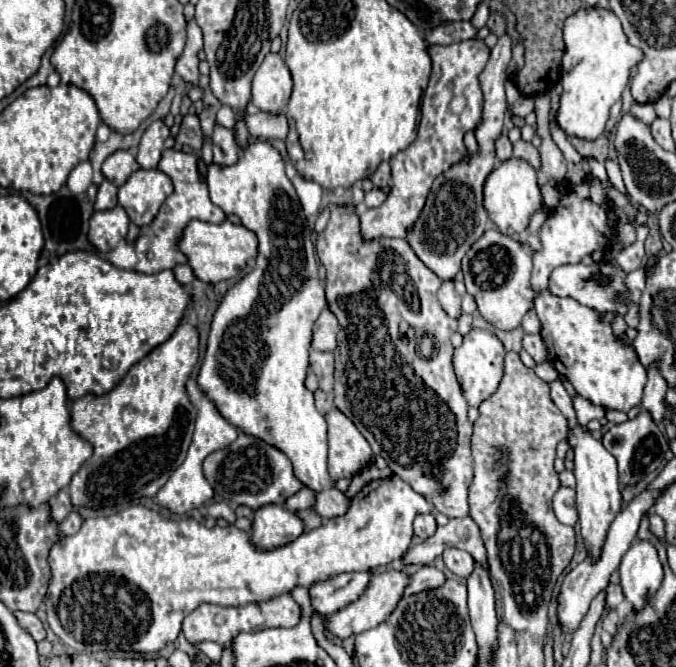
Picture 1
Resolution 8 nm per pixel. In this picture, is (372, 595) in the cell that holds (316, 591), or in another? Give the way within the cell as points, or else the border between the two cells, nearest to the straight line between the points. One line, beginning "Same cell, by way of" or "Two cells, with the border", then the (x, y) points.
Two cells, with the border (326, 617), (357, 600), (371, 581), (373, 572)

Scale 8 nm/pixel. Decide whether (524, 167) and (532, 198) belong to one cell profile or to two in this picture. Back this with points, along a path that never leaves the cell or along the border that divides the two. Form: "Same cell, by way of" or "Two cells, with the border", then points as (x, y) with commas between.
Same cell, by way of (528, 183)

